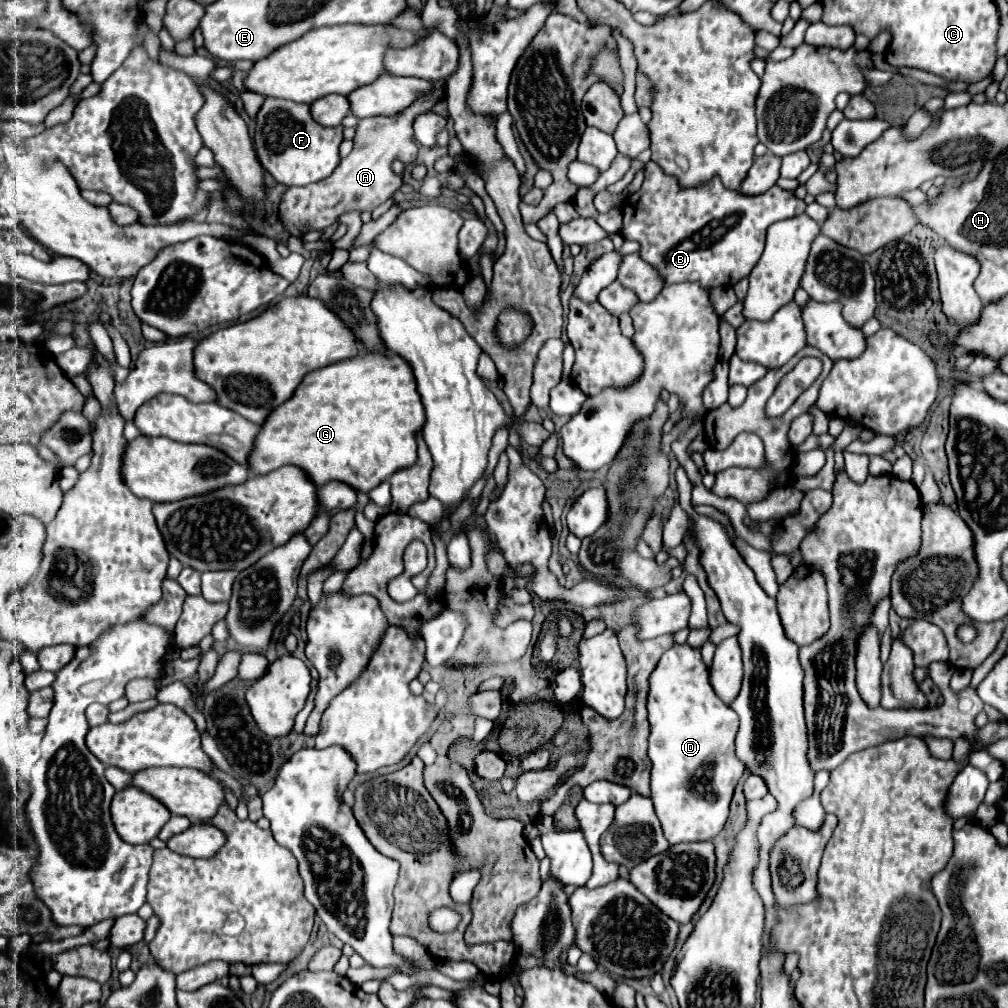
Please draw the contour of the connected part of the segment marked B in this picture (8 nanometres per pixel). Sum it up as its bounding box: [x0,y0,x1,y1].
[620,161,806,287]

